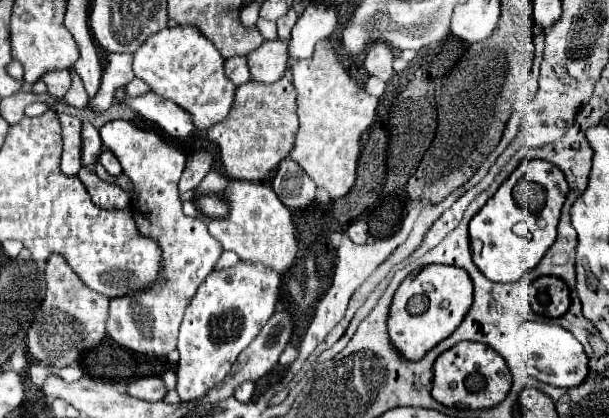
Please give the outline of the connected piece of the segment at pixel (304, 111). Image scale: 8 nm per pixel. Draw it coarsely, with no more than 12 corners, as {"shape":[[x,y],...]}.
{"shape":[[330,39],[292,63],[294,159],[332,199],[356,181],[378,99]]}

